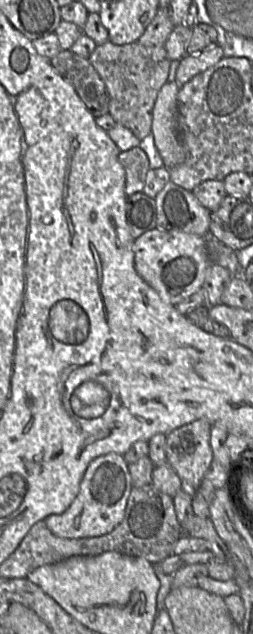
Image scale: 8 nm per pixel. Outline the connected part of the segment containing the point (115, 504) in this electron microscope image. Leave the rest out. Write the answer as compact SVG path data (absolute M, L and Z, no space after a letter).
M109 453L97 457L88 465L79 492L69 508L61 514L47 516L44 522L54 535L67 539L108 534L123 520L132 487L129 467L123 455Z

